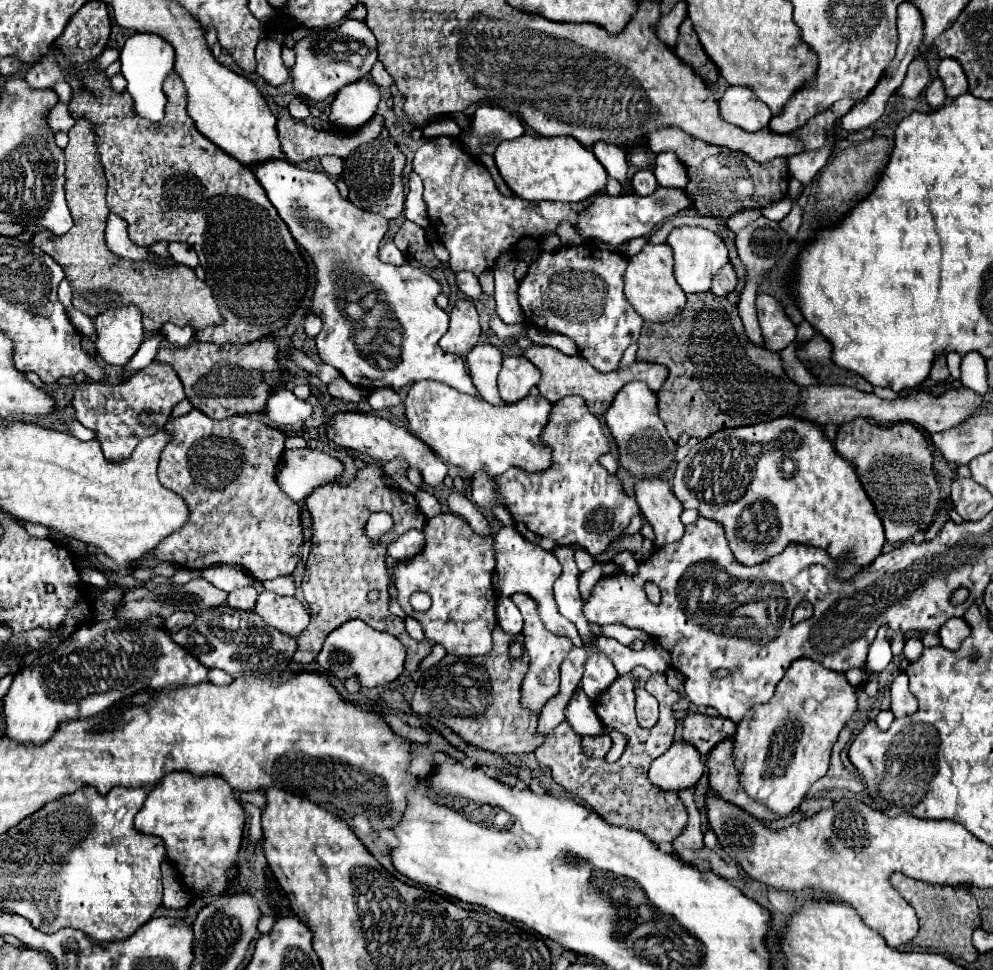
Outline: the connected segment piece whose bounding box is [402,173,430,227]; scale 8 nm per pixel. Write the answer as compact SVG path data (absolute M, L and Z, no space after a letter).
M410 173L408 177L408 195L406 195L406 203L404 203L404 211L402 211L402 219L416 223L418 227L426 227L430 225L428 221L428 213L426 213L426 203L422 201L422 183L420 177L416 173Z

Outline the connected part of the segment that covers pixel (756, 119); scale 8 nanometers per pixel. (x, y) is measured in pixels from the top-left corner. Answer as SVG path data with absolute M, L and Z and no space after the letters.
M730 87L720 99L720 111L724 121L744 131L760 131L768 127L772 119L768 105L760 101L750 87Z

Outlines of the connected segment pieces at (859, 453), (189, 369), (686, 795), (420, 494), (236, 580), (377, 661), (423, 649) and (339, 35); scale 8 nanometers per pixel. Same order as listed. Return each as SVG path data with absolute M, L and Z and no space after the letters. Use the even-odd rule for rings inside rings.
M864 417L840 425L834 449L840 457L854 465L858 479L882 519L886 541L892 545L908 543L914 533L932 525L932 515L942 507L940 485L932 465L932 449L924 433L912 423L896 423L888 427L874 425ZM902 467L920 467L910 473ZM908 481L908 489L906 489Z
M268 339L254 341L250 345L216 345L194 341L188 347L160 347L154 361L168 363L182 379L188 401L194 409L220 421L232 415L250 415L264 409L264 403L272 391L260 387L260 371L282 371L278 365L280 351Z
M694 787L678 791L678 795L680 795L680 799L684 801L684 805L688 809L690 821L688 821L684 833L678 835L672 845L674 845L676 851L680 851L680 849L700 849L704 845L704 841L702 841L702 831L700 831L700 815L698 815L698 809L696 809L694 799L692 799Z
M416 491L416 501L420 505L420 511L430 519L438 513L442 513L442 505L436 501L436 497L432 493L426 493L426 491Z
M212 565L202 571L202 579L222 591L234 591L236 587L254 583L254 579L248 579L248 575L244 575L244 571L240 571L240 567L236 565Z
M360 619L346 621L338 629L334 629L326 641L322 651L316 657L316 663L324 669L324 673L346 681L348 677L358 677L360 687L378 687L378 685L388 685L400 677L404 671L404 659L406 659L406 649L404 645L388 633L374 631L370 625L366 625Z
M402 631L402 635L398 635L398 637L400 637L400 641L406 645L406 649L408 649L408 669L418 669L420 663L422 663L422 659L424 659L426 655L430 655L434 643L430 643L430 641L416 643L414 639L408 637L406 631Z
M348 19L338 29L324 29L324 31L312 31L296 45L296 65L292 67L292 79L294 89L300 97L306 97L310 101L324 101L330 95L334 95L344 83L362 79L370 73L374 63L378 61L378 49L376 49L376 37L372 31L368 31L364 21ZM354 47L364 47L364 63L360 67L354 67L350 63L350 55L356 53Z

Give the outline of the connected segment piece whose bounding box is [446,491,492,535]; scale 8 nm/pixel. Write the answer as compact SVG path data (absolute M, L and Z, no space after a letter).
M452 491L452 493L446 497L446 507L448 507L452 513L464 517L464 519L472 525L472 529L474 529L476 533L482 533L482 535L490 535L490 533L492 533L488 519L478 511L478 507L476 507L468 497Z

